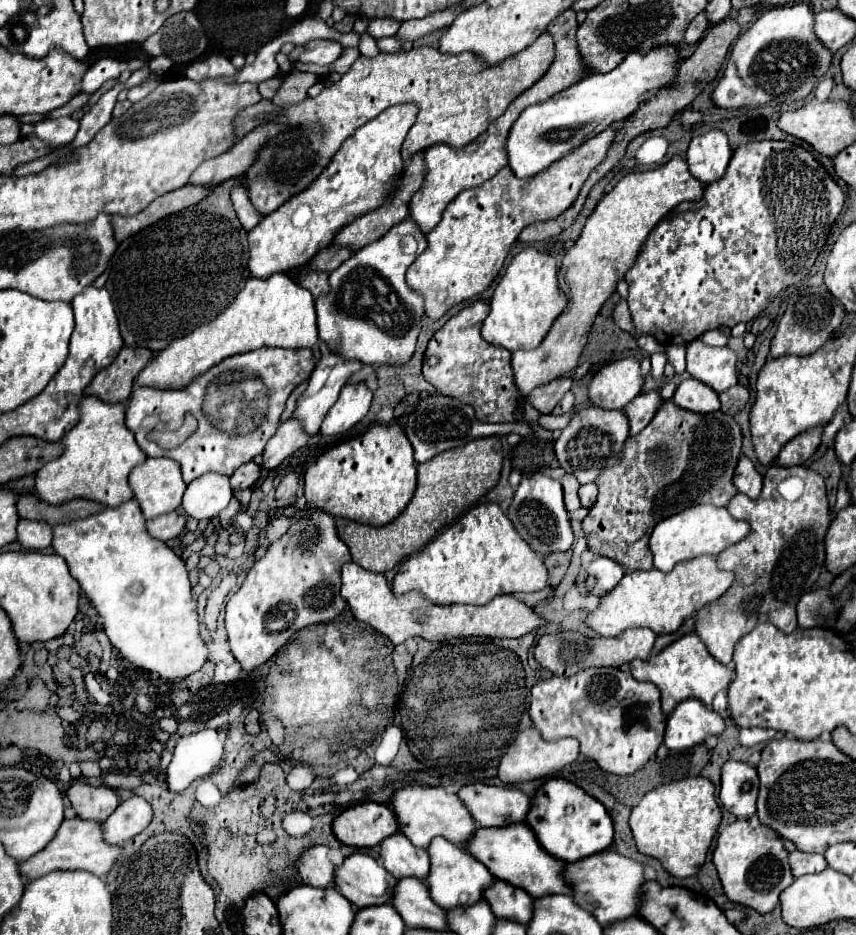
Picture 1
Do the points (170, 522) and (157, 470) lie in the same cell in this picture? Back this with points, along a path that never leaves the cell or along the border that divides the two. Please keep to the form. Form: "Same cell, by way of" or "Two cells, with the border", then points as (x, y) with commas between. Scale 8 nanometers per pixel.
Two cells, with the border (146, 520), (156, 519), (161, 515), (165, 515), (165, 513), (170, 513), (171, 511), (177, 510)

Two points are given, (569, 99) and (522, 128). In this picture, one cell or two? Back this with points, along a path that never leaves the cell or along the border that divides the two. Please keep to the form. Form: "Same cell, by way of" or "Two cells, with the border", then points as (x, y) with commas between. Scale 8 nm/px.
Same cell, by way of (551, 119)

